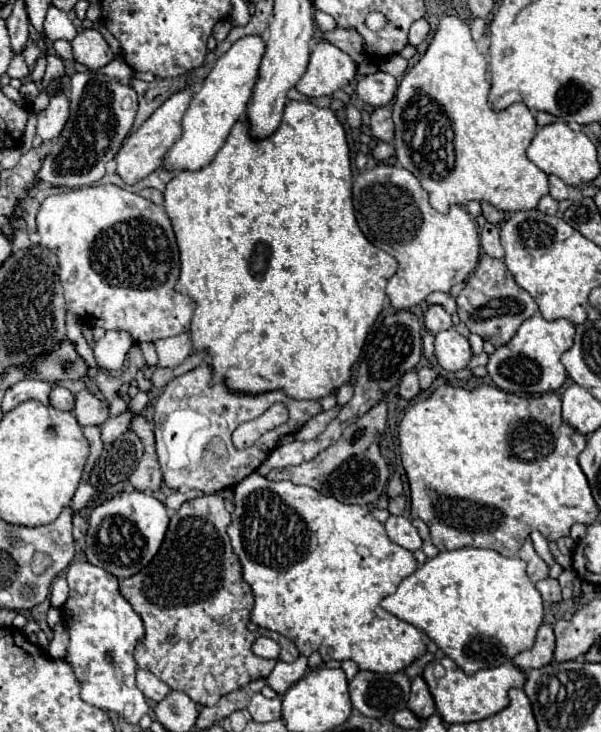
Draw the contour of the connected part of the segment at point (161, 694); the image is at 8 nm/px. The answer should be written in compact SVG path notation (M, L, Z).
M138 668L136 684L144 692L144 696L154 700L154 702L162 702L170 694L170 688L160 678L156 678L152 672L148 672L148 670L140 670Z

